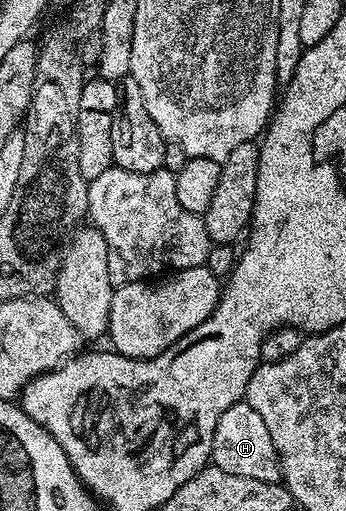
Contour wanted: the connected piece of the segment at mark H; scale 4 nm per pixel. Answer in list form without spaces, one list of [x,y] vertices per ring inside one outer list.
[[[241,399],[222,411],[222,419],[218,419],[218,427],[214,427],[210,461],[222,467],[222,471],[230,471],[230,475],[242,475],[242,479],[262,479],[262,483],[277,483],[281,480],[280,456],[274,451],[274,439],[270,439],[266,423],[262,423],[258,411],[250,407],[247,399]]]

